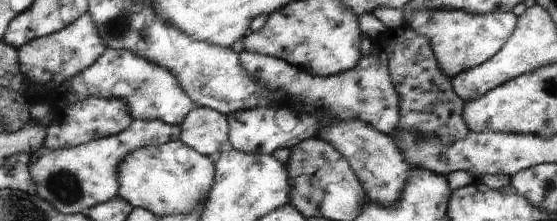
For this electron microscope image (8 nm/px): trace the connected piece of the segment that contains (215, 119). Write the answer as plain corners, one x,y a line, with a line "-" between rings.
195,106
193,110
186,115
185,122
179,125
182,128
179,139
184,144
189,145
190,148
197,149
199,153
206,156
220,152
222,144
230,138
228,116
211,108

